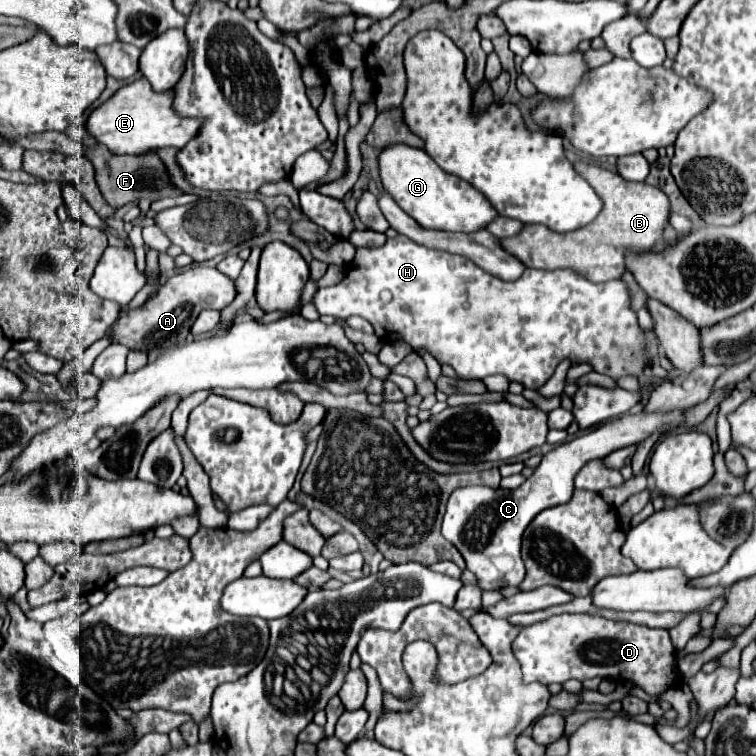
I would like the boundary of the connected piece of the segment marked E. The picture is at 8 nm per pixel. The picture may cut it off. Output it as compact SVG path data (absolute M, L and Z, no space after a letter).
M136 79L90 113L86 131L114 155L144 155L162 147L182 149L196 135L200 123L196 119L180 119L172 109L172 99L174 91L156 93L144 79Z

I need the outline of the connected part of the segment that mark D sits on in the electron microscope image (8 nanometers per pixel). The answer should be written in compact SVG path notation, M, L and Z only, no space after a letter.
M562 613L528 625L512 641L512 653L520 663L524 683L550 685L568 679L608 677L614 681L634 681L648 695L658 695L680 681L674 647L666 629L612 621L592 613Z

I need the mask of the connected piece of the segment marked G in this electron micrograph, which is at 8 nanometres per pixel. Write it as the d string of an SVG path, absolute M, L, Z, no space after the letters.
M390 145L378 157L380 181L384 189L394 197L394 201L424 229L434 231L454 231L454 233L476 233L486 229L498 213L484 199L482 193L468 187L466 181L442 171L436 161L422 149L408 145Z

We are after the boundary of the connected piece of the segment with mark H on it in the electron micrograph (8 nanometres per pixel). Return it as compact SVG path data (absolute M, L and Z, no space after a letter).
M396 235L394 239L388 239L382 247L370 247L370 249L368 247L360 247L356 251L356 257L354 257L352 265L348 267L348 273L346 273L344 281L338 283L338 285L332 285L332 287L318 289L312 303L316 305L320 315L334 315L334 317L340 317L340 319L348 319L350 315L364 317L366 321L372 323L376 335L384 343L388 343L388 337L390 337L390 341L394 341L394 339L406 341L412 349L418 349L418 347L428 349L438 361L450 363L454 367L456 375L462 377L462 379L484 379L488 375L504 375L510 381L522 383L526 389L540 389L552 377L552 373L558 367L558 363L564 361L564 359L570 359L572 363L588 363L588 365L592 365L592 369L596 373L604 373L604 375L608 375L608 377L612 377L616 381L616 379L620 379L624 375L634 375L634 377L642 375L646 369L650 369L652 361L660 353L660 343L656 339L654 329L646 331L646 329L642 329L638 325L636 311L632 311L632 305L630 305L632 297L630 297L630 291L628 291L628 285L622 279L614 279L614 281L606 281L606 283L594 283L594 281L586 279L582 273L578 273L574 269L554 269L554 271L526 269L524 275L518 281L502 281L502 279L482 271L478 265L474 265L470 259L466 259L462 255L452 255L448 251L436 251L436 249L426 249L426 247L410 241L404 235Z

